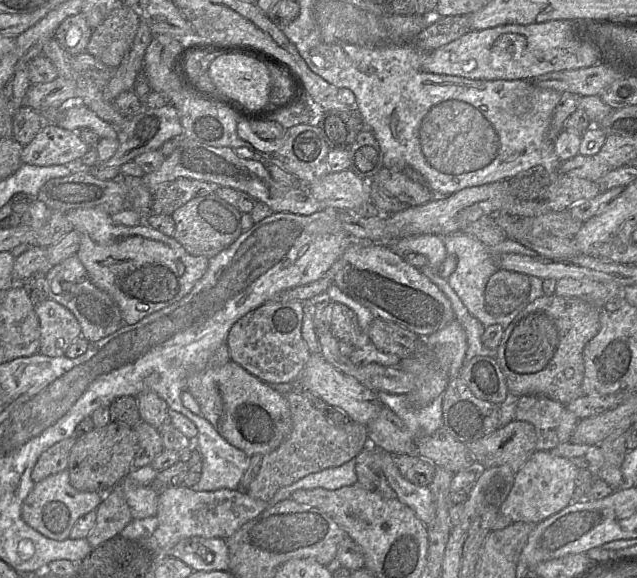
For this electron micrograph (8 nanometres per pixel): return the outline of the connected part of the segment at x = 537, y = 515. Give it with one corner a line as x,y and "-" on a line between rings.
535,451
515,473
514,484
506,500
499,507
499,514
511,518
512,522
537,524
560,512
574,501
574,491
579,468
570,460
553,455
550,451

